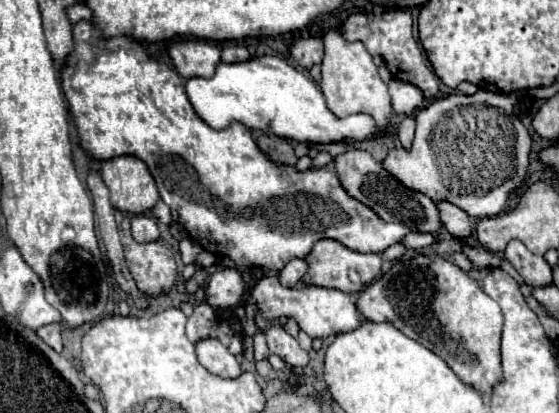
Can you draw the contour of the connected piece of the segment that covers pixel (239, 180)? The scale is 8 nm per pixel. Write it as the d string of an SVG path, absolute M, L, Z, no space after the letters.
M78 21L74 25L74 53L68 55L68 61L66 61L66 67L62 69L62 91L66 93L66 99L68 99L68 105L70 105L70 111L74 115L74 123L76 123L76 129L78 129L78 135L80 135L80 143L82 143L82 149L88 151L92 157L96 159L112 159L112 157L118 157L118 155L134 155L138 159L142 159L156 185L158 185L158 191L160 191L160 197L164 199L164 203L170 207L172 211L172 217L174 221L182 223L184 229L190 233L190 237L194 241L198 241L206 251L214 253L214 255L224 255L224 257L230 257L236 267L266 267L266 269L274 269L274 271L280 271L290 259L294 257L300 257L304 259L314 243L318 239L334 239L334 241L340 241L342 245L346 245L348 249L352 251L360 251L360 253L382 253L386 247L398 243L408 231L410 227L406 225L400 225L400 223L384 223L370 207L362 205L360 201L352 199L340 185L338 181L338 175L334 171L330 171L328 167L320 167L320 169L308 169L308 171L298 171L296 167L278 167L278 163L270 163L270 159L266 159L266 155L262 155L262 151L258 151L258 143L254 143L254 137L252 137L252 131L242 125L242 123L232 123L228 125L226 129L222 131L216 131L212 127L208 127L198 115L196 111L192 109L188 97L186 97L186 91L184 91L184 81L180 79L180 75L176 71L172 71L170 67L154 61L146 51L144 47L140 45L140 41L136 39L130 39L130 37L108 37L108 39L102 39L102 33L98 27L94 27L92 21Z

